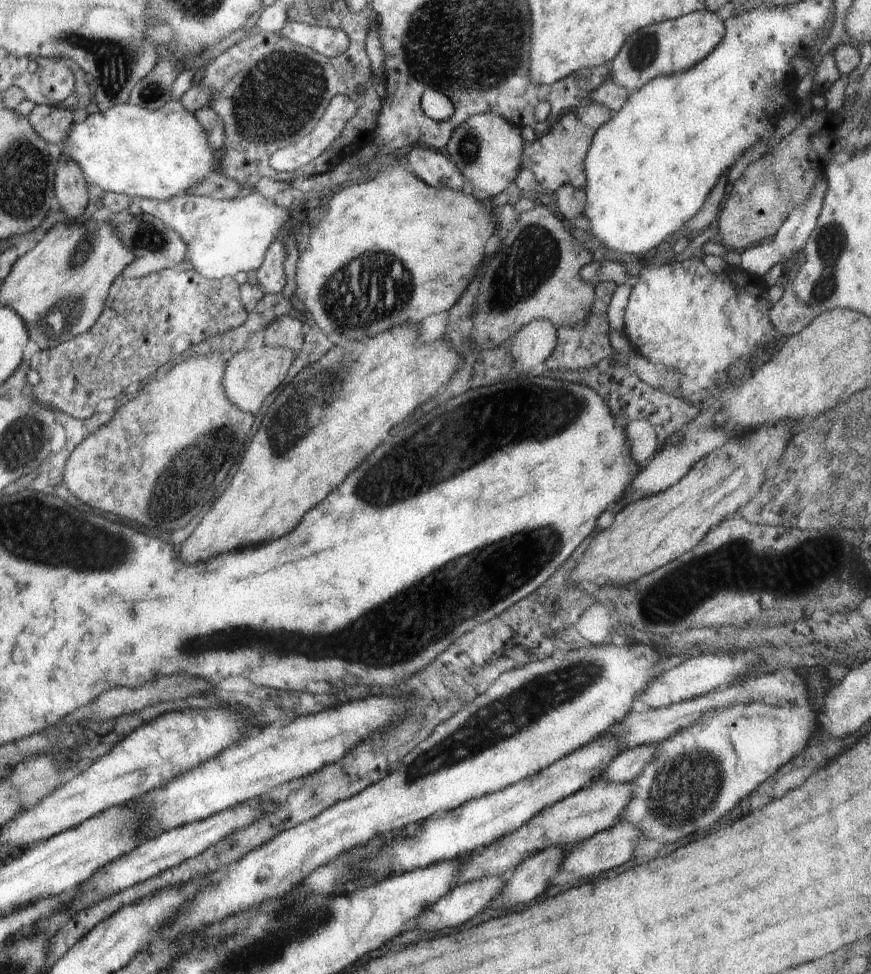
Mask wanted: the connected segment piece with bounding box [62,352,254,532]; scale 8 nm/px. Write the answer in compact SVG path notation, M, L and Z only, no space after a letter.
M216 352L186 359L178 365L174 365L171 369L161 371L145 387L141 386L136 391L138 396L134 400L117 407L114 416L106 424L100 426L96 432L92 432L79 446L76 446L66 460L62 480L66 480L68 488L72 488L72 492L76 492L76 498L80 498L86 504L92 504L92 508L96 508L96 510L104 510L108 514L124 516L126 520L138 522L146 528L160 528L160 530L164 528L164 532L172 532L172 530L184 528L184 524L188 524L188 500L192 500L192 518L200 512L200 508L204 508L204 504L208 504L210 500L216 500L216 494L220 492L222 482L228 480L228 470L232 468L232 464L240 456L242 448L246 448L246 438L248 438L248 432L250 432L254 421L254 415L236 408L224 392L222 376L224 376L226 361L227 357L216 354Z

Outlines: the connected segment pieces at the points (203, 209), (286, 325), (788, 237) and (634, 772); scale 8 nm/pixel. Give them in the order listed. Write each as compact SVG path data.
M252 190L250 194L246 194L244 198L234 198L232 200L214 200L206 196L193 196L186 193L178 194L172 200L161 202L156 199L136 198L137 206L140 207L142 213L148 216L158 218L166 228L172 228L174 234L178 234L186 246L186 254L188 254L188 262L192 264L192 268L202 276L209 280L221 280L225 277L234 277L238 272L254 272L260 268L260 264L264 262L264 256L268 246L278 240L279 235L283 235L288 230L296 229L296 221L291 214L282 210L275 203L270 203L257 190Z
M280 316L265 330L265 345L288 348L298 352L302 349L303 339L302 323L290 316Z
M824 177L820 178L820 182L816 184L816 188L812 188L808 200L806 200L804 204L796 206L794 210L790 210L788 218L782 222L782 226L778 228L774 240L772 240L770 244L752 246L741 252L740 270L748 272L749 275L755 275L757 278L762 278L772 266L785 263L787 260L790 260L790 258L792 259L798 250L803 250L806 242L808 242L808 236L810 236L812 230L816 228L826 190L827 180Z
M646 744L646 746L634 746L620 752L600 774L599 780L614 782L614 784L628 784L656 758L658 746Z

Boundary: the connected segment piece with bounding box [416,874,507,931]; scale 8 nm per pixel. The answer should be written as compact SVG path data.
M489 874L456 885L417 918L416 930L424 928L434 931L446 926L462 926L466 920L474 918L488 907L491 900L502 892L506 877Z

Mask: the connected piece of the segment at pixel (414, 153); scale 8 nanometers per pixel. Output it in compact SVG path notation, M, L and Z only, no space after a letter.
M415 146L406 156L412 174L433 188L452 188L462 192L464 177L458 168L439 151L426 146Z

